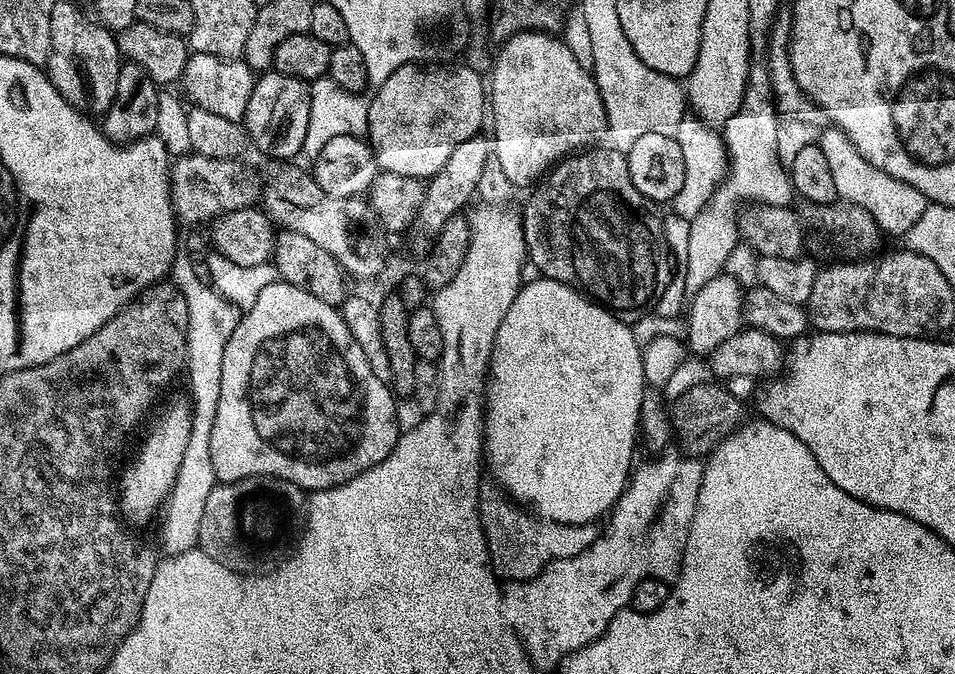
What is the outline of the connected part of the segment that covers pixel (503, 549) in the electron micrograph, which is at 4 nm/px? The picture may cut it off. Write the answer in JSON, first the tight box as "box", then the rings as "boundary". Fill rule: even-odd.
{"box":[480,482,602,581],"boundary":[[[495,482],[480,486],[480,525],[488,543],[488,558],[493,572],[501,581],[529,580],[550,562],[582,554],[598,539],[602,531],[599,523],[563,524],[544,520],[527,507],[521,506]]]}

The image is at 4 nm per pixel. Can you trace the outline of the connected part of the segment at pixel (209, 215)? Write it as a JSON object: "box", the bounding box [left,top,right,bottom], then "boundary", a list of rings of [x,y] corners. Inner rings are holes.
{"box":[170,154,262,224],"boundary":[[[187,154],[180,161],[173,163],[170,168],[170,179],[172,182],[172,206],[181,221],[188,224],[200,224],[211,222],[216,217],[226,214],[230,210],[242,210],[251,208],[261,199],[262,184],[256,181],[256,176],[248,168],[240,165],[239,159],[219,160],[218,158],[206,158],[195,154]]]}

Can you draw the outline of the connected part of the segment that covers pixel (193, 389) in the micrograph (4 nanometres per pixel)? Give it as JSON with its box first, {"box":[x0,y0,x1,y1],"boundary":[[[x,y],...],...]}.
{"box":[170,252,242,444],"boundary":[[[184,252],[177,253],[172,261],[170,278],[186,301],[187,310],[187,358],[186,377],[190,386],[190,407],[192,409],[189,444],[192,440],[210,440],[214,428],[214,417],[218,410],[218,394],[222,386],[222,357],[226,342],[237,328],[242,315],[241,309],[230,303],[216,289],[198,276],[191,260]]]}

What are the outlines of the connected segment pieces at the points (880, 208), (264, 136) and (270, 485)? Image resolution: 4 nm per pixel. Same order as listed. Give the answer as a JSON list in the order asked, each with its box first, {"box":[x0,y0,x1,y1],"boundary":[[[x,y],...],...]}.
[{"box":[819,126,929,237],"boundary":[[[828,126],[820,133],[819,141],[822,154],[826,154],[827,160],[832,160],[832,164],[836,164],[836,175],[834,180],[840,180],[840,189],[836,191],[837,196],[844,192],[840,197],[841,201],[845,201],[847,196],[852,196],[848,202],[853,204],[856,200],[860,200],[858,206],[861,208],[863,204],[868,204],[868,209],[872,208],[870,214],[876,212],[873,218],[880,216],[880,220],[884,220],[884,225],[880,227],[881,233],[890,234],[892,229],[896,228],[891,234],[893,237],[903,237],[909,230],[910,226],[914,226],[914,222],[918,222],[918,218],[922,218],[922,214],[928,209],[929,201],[914,189],[914,186],[906,186],[906,182],[898,182],[898,178],[890,178],[890,174],[886,174],[886,170],[878,170],[878,166],[872,166],[870,162],[866,162],[866,158],[862,158],[862,154],[858,154],[858,150],[846,138],[846,134],[842,129],[835,126]]]},{"box":[242,70,310,162],"boundary":[[[268,70],[253,83],[250,102],[246,102],[246,114],[242,127],[247,139],[264,156],[273,156],[276,162],[288,162],[291,156],[300,156],[306,142],[306,126],[310,126],[309,85],[298,78],[290,78],[275,70]]]},{"box":[198,476,306,574],"boundary":[[[251,476],[246,478],[246,481],[248,484],[244,484],[241,480],[220,482],[217,483],[214,490],[210,490],[210,498],[206,498],[206,507],[202,510],[202,526],[200,527],[200,543],[198,547],[201,552],[210,554],[210,558],[214,558],[214,562],[222,562],[222,566],[226,566],[231,572],[259,574],[269,571],[289,551],[294,538],[299,537],[306,519],[306,492],[305,489],[300,488],[297,484],[286,482],[280,476]]]}]

